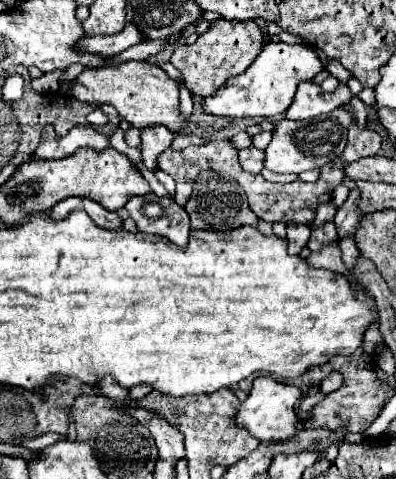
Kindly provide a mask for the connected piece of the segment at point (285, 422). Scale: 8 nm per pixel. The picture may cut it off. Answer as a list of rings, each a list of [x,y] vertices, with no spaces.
[[[260,376],[254,380],[254,386],[248,394],[248,398],[240,404],[236,424],[246,428],[254,438],[258,438],[262,444],[280,444],[284,440],[290,440],[298,436],[302,430],[302,420],[294,412],[294,402],[298,402],[302,396],[302,390],[296,386],[286,386],[280,384],[272,378]]]

